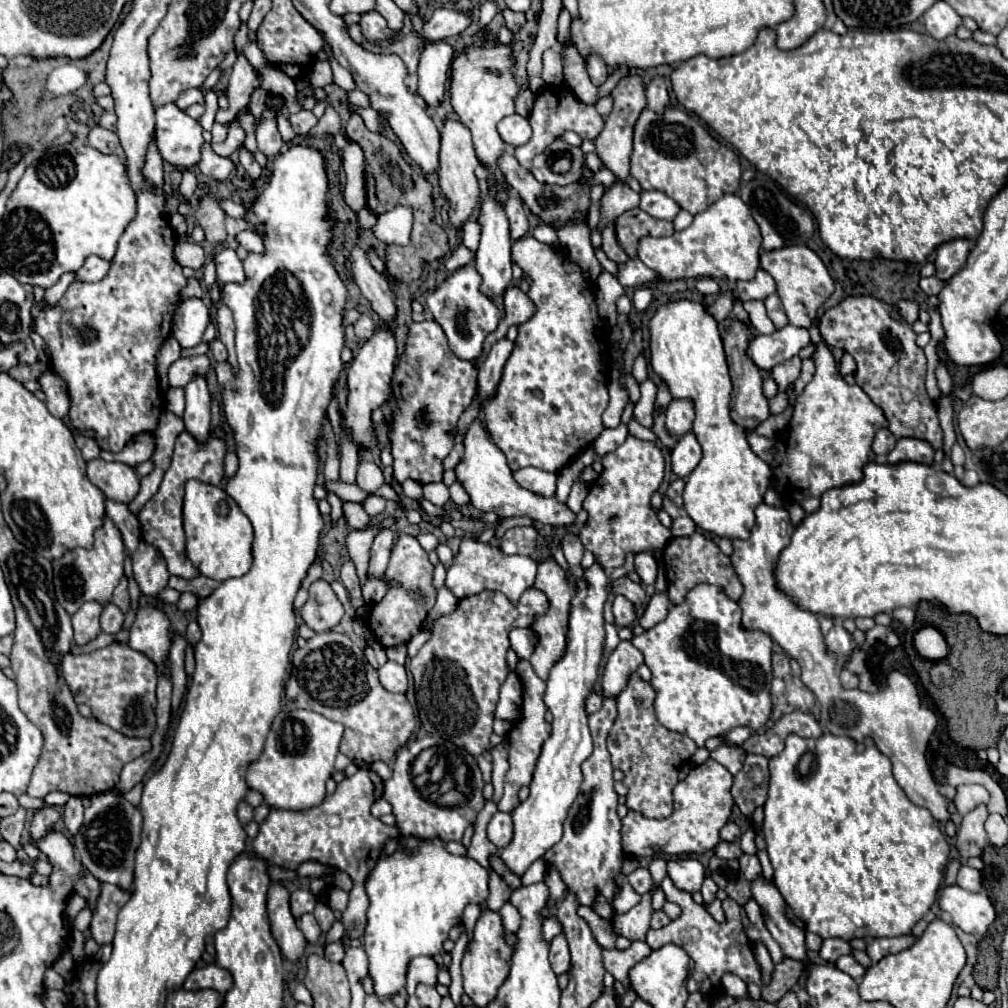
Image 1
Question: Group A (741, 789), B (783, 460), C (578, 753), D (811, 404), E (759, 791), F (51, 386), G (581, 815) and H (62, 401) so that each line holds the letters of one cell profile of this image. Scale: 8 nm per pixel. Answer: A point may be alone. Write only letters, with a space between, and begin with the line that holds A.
A E
B D
C
F H
G

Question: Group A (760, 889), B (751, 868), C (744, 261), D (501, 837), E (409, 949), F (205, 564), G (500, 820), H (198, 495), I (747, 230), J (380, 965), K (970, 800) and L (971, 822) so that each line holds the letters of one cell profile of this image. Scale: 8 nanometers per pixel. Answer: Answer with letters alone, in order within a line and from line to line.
A
B
C I
D G
E J
F H
K
L

